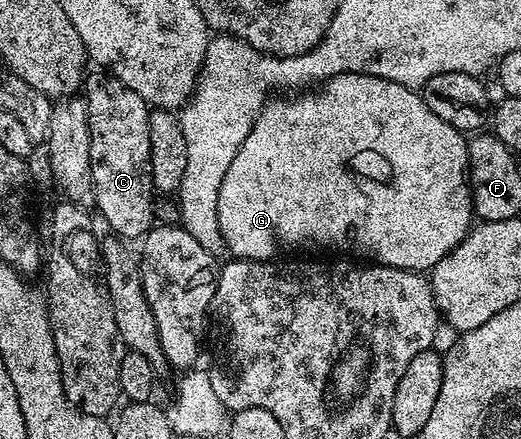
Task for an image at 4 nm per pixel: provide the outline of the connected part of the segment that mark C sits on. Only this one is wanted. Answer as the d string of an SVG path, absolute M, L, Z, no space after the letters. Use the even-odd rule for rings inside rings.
M97 70L83 85L83 99L91 130L91 178L95 208L109 223L108 231L126 241L140 241L154 227L153 175L151 174L150 105L135 90Z

